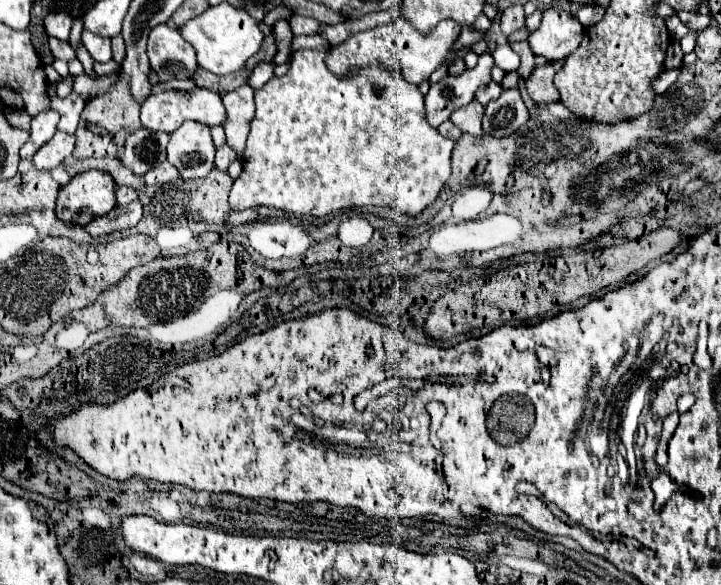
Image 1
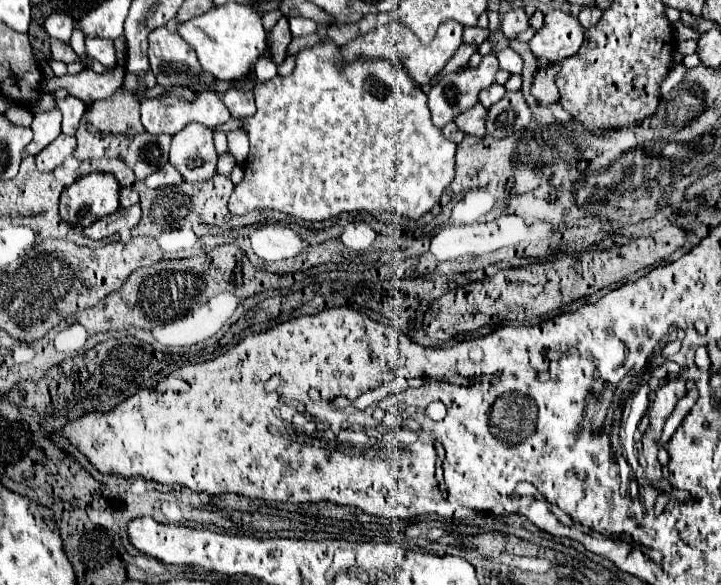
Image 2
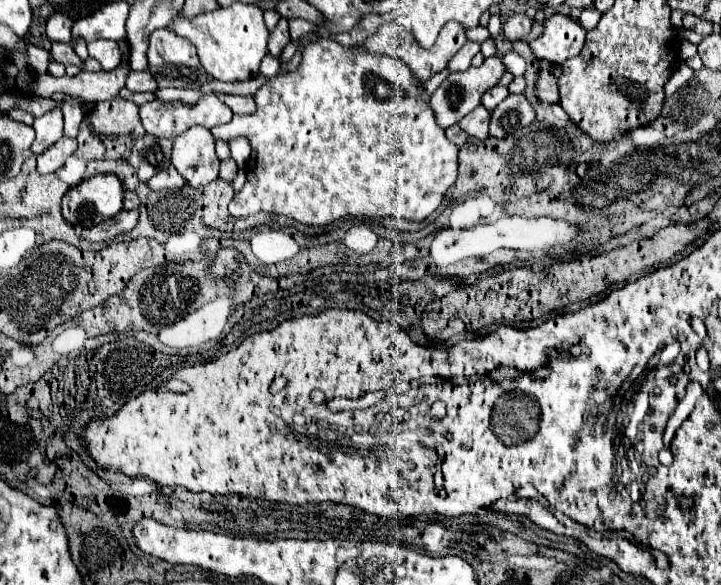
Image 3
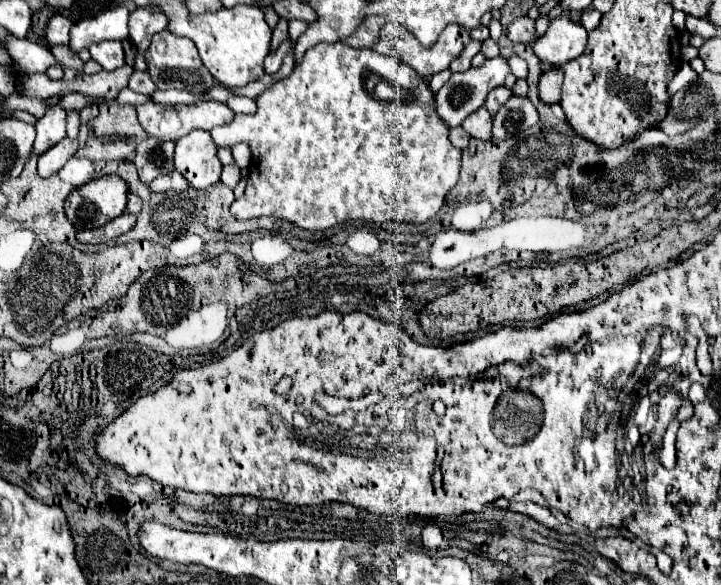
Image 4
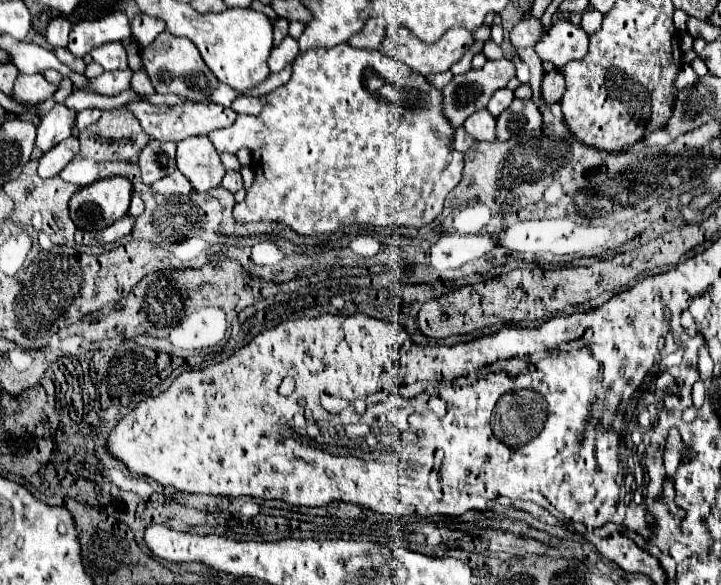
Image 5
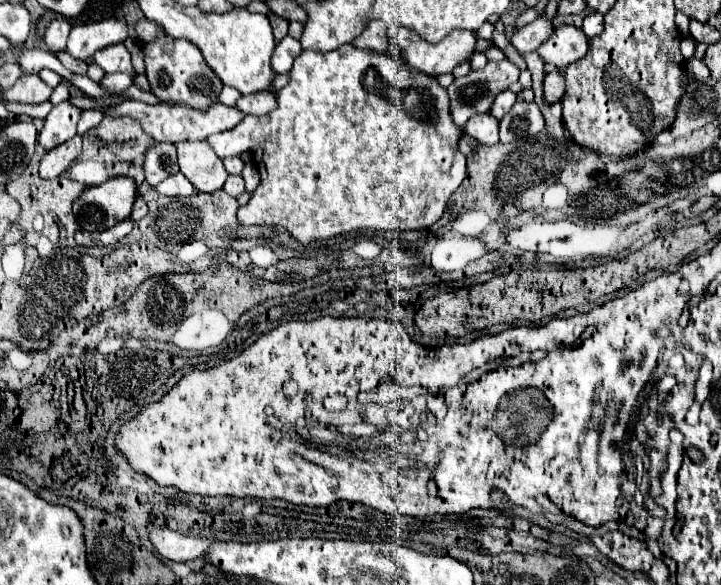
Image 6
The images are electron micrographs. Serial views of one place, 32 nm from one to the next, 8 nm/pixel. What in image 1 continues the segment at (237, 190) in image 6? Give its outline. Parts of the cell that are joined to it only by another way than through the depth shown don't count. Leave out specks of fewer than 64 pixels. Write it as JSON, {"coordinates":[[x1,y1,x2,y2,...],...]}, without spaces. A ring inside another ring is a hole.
{"coordinates":[[226,144,224,148,216,150,216,168,222,168,222,172,228,172,228,166,236,160,234,150]]}

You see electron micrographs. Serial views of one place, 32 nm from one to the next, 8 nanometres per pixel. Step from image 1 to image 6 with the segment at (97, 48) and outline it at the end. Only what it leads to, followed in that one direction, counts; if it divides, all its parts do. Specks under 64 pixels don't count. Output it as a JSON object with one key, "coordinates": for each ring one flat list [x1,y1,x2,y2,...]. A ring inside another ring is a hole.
{"coordinates":[[114,44,108,46,100,52,94,54,94,62,104,70,104,74,116,74,116,72,124,72,128,74,132,80,136,80,136,70,132,66,132,58,130,52,126,50,124,44]]}

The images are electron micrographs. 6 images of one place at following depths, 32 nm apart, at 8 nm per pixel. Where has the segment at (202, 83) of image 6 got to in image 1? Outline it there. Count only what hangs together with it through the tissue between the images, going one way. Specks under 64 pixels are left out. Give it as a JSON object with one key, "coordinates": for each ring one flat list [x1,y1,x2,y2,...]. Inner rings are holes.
{"coordinates":[[160,24,150,32,148,56,152,58,152,70,164,84,170,80,192,80,198,70,194,48,168,24]]}

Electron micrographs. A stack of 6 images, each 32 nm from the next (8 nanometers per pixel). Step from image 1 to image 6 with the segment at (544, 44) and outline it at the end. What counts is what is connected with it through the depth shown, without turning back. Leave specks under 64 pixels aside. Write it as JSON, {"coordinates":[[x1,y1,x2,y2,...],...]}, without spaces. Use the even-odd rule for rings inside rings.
{"coordinates":[[560,26,554,34,538,48,540,58,546,64,564,70,568,64,584,58,588,52,588,38,576,26]]}

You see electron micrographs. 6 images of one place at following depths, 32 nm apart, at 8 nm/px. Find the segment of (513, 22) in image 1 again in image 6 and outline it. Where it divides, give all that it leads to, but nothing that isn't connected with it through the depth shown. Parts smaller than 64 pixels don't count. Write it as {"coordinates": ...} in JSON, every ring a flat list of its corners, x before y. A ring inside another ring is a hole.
{"coordinates":[[538,18,536,22,516,30,510,36,510,42,520,54,528,54,528,52,536,52,538,46,544,40,548,40,548,36,552,34,554,34,554,24,548,22,548,18]]}

